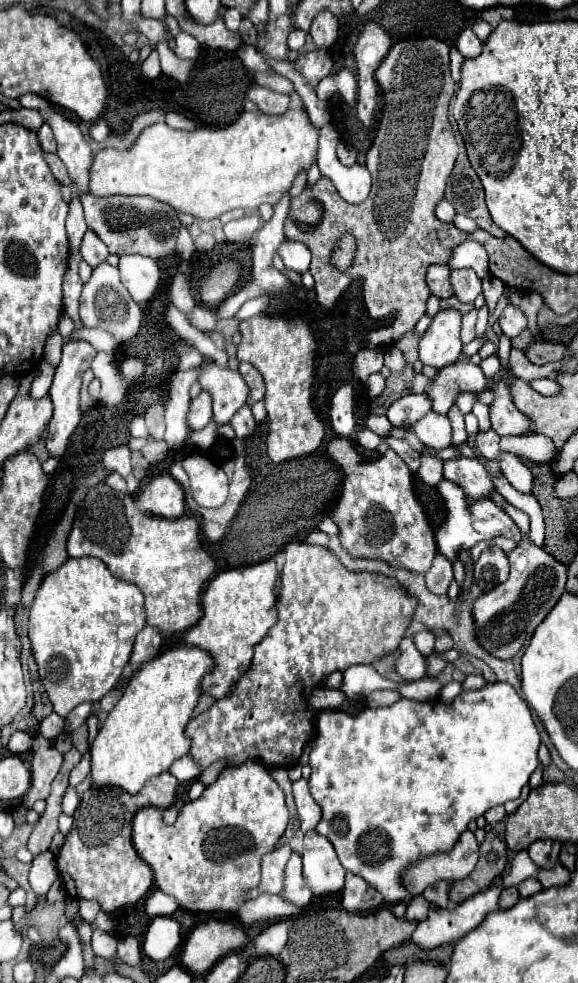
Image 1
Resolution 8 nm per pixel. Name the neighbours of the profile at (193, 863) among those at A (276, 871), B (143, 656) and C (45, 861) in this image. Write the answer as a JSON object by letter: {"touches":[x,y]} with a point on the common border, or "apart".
{"A":{"touches":[261,862]},"B":"apart","C":"apart"}

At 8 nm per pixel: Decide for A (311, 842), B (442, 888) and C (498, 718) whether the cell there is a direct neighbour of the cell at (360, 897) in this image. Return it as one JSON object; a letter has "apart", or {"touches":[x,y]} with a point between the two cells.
{"A":{"touches":[344,882]},"B":"apart","C":{"touches":[368,884]}}

